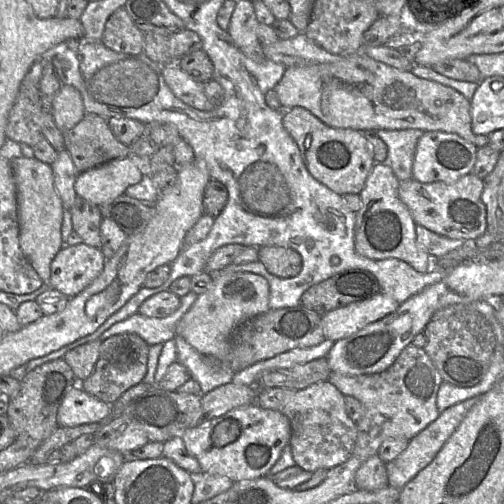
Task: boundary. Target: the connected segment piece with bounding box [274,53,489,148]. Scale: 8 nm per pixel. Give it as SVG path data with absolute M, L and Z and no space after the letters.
M364 53L344 55L333 63L288 67L274 90L284 112L300 106L333 128L349 128L360 132L372 129L442 131L458 134L478 148L489 143L488 136L472 131L471 101L461 93L440 83L419 78L411 71L399 70L376 61Z

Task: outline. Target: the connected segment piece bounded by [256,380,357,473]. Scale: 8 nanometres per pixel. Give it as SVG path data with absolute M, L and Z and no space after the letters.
M328 380L312 384L305 389L257 389L256 404L284 414L290 422L291 437L288 447L297 466L308 472L332 469L346 462L352 455L357 423L345 411L344 395Z

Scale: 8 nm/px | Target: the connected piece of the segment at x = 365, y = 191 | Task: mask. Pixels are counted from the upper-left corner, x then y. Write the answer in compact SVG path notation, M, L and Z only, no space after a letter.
M384 162L374 164L359 193L361 208L356 212L355 250L374 260L397 258L408 263L417 272L426 273L434 267L434 261L418 243L416 223L398 197L399 183L393 170Z

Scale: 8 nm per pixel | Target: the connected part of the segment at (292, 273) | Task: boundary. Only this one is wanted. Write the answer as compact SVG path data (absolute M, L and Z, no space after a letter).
M260 247L258 258L269 273L279 278L295 277L302 269L301 255L290 247Z

